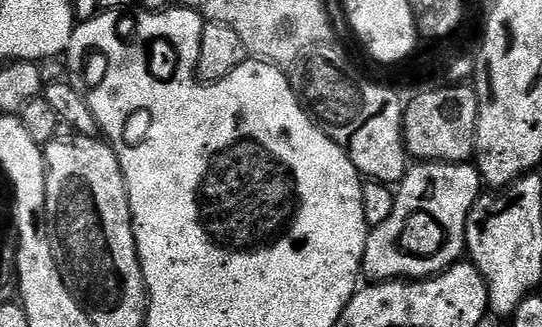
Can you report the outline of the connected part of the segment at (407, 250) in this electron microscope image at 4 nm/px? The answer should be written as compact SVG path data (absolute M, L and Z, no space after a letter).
M422 162L410 165L405 179L396 187L394 211L385 222L372 227L363 252L361 274L370 283L396 282L434 278L448 270L455 262L462 261L465 249L465 225L471 208L482 193L481 173L469 162Z

